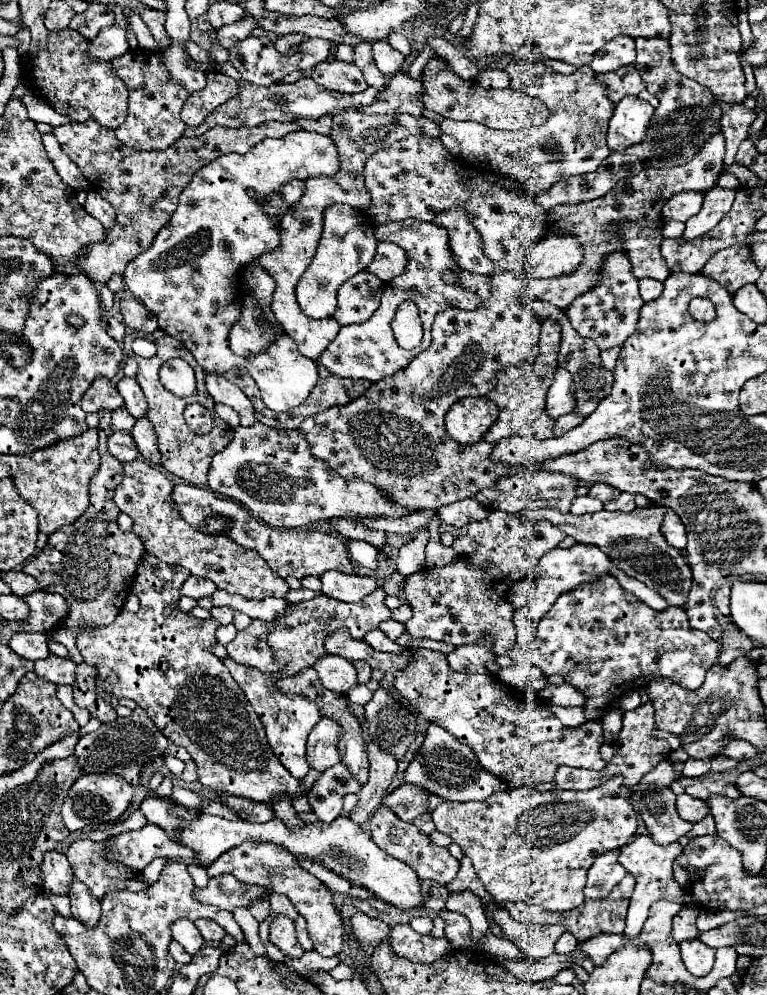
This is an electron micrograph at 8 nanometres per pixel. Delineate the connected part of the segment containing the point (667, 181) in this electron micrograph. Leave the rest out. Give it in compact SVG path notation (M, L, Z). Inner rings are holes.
M715 133L703 149L683 167L673 169L645 169L635 177L629 177L625 181L619 181L617 187L607 193L605 197L581 205L559 205L557 209L551 209L547 213L547 227L553 231L565 231L573 237L577 237L585 249L585 265L579 265L579 269L573 273L573 277L557 277L557 279L541 279L537 281L537 297L541 301L547 301L559 309L567 309L573 303L573 297L579 297L587 293L589 289L599 285L599 273L603 269L605 257L615 251L627 251L627 257L631 261L631 273L637 279L655 279L665 281L669 277L669 269L665 265L665 259L661 257L661 207L665 201L685 189L693 191L707 191L715 185L715 179L719 171L723 169L723 153L725 153L725 137L723 133ZM613 225L615 233L607 233L605 227Z

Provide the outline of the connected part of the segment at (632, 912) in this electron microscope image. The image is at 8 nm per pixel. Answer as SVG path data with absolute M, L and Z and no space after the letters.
M635 835L633 841L625 847L621 847L621 855L619 855L619 863L635 877L635 891L631 895L631 903L629 903L629 913L627 913L627 925L625 925L625 935L627 937L637 937L643 929L643 923L647 919L647 911L649 907L661 899L667 899L671 902L679 902L684 904L686 899L683 887L679 887L679 883L673 877L673 861L677 859L677 855L683 851L683 847L679 843L661 847L657 843L653 843L653 839L649 835Z

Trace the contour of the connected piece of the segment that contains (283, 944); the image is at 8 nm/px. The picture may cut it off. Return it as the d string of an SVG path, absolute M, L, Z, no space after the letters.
M277 915L271 921L271 929L269 929L269 941L279 947L283 951L283 955L299 959L303 955L301 945L295 939L295 925L291 919L287 919L285 915Z

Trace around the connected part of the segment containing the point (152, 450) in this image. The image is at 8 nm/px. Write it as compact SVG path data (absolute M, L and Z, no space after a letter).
M143 417L141 421L137 421L131 431L131 437L145 461L149 461L153 465L161 465L161 455L155 445L155 433L153 433L153 427L149 425L149 419Z

